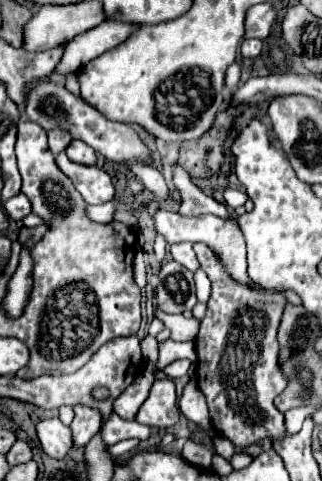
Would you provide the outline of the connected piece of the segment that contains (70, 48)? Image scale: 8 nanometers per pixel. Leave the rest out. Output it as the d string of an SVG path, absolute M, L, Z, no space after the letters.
M104 21L98 27L74 37L70 43L66 43L66 53L62 61L58 63L56 71L66 75L72 71L82 69L86 61L92 61L94 57L100 57L106 53L106 49L112 49L114 45L120 45L126 35L134 33L134 25L118 25L112 21Z

